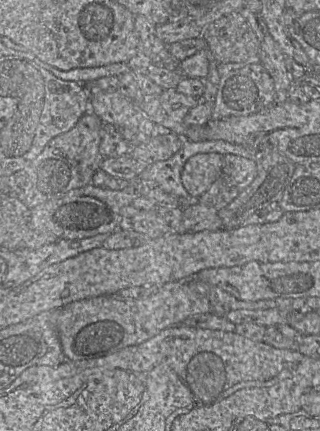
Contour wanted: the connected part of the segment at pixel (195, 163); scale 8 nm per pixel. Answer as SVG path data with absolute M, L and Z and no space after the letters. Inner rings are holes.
M200 153L192 156L182 170L182 180L188 195L198 200L216 181L225 157L219 153Z

